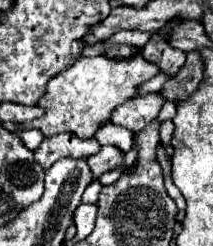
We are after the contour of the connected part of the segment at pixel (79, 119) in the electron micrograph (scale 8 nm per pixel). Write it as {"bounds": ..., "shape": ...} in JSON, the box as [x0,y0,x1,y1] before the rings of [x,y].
{"bounds":[25,51,159,139],"shape":[[[135,51],[135,57],[127,57],[127,61],[111,61],[111,57],[79,57],[69,69],[59,73],[47,83],[47,93],[39,101],[39,107],[45,107],[45,115],[27,123],[25,127],[41,129],[45,137],[57,135],[63,131],[75,133],[81,139],[95,137],[101,123],[111,119],[111,113],[123,105],[129,97],[137,93],[137,89],[155,77],[159,67],[143,59],[141,51]]]}

